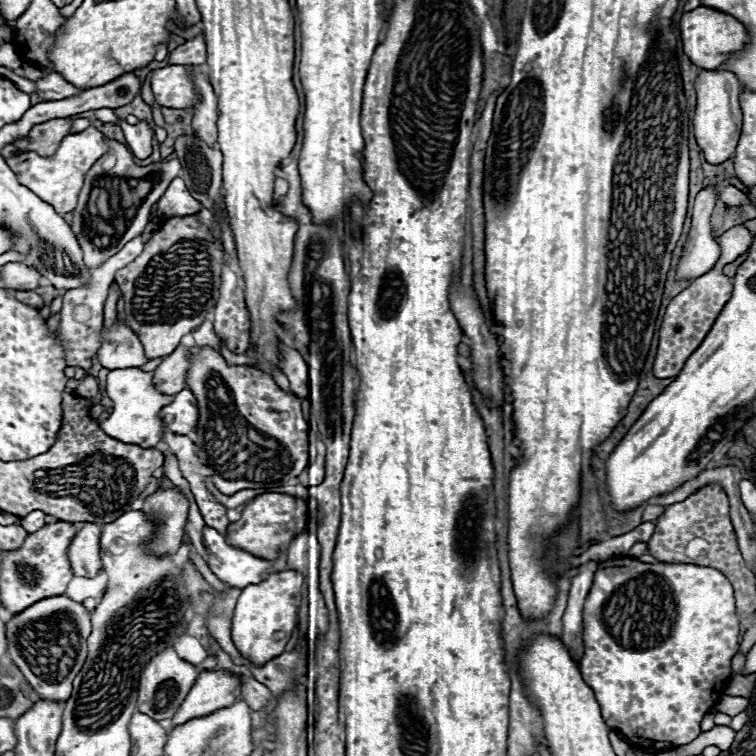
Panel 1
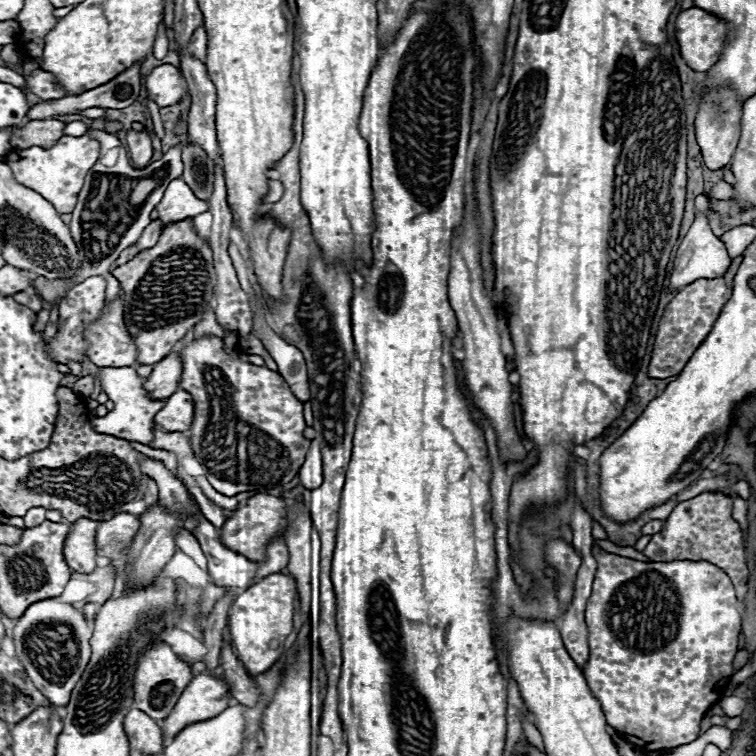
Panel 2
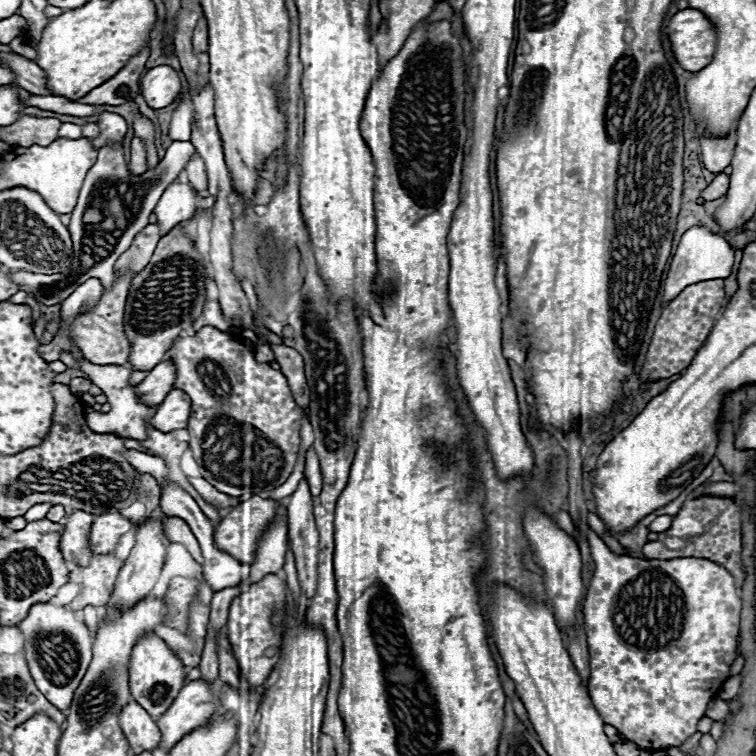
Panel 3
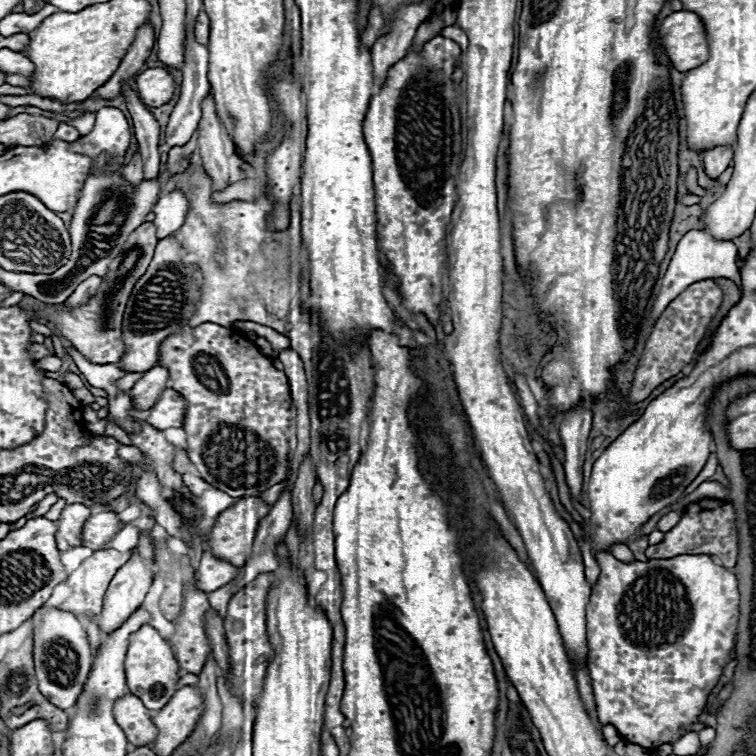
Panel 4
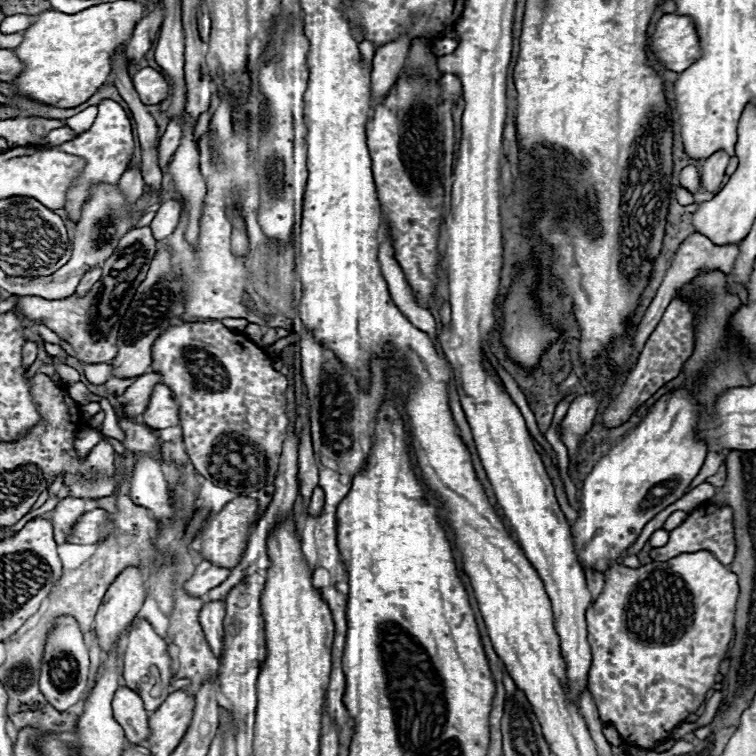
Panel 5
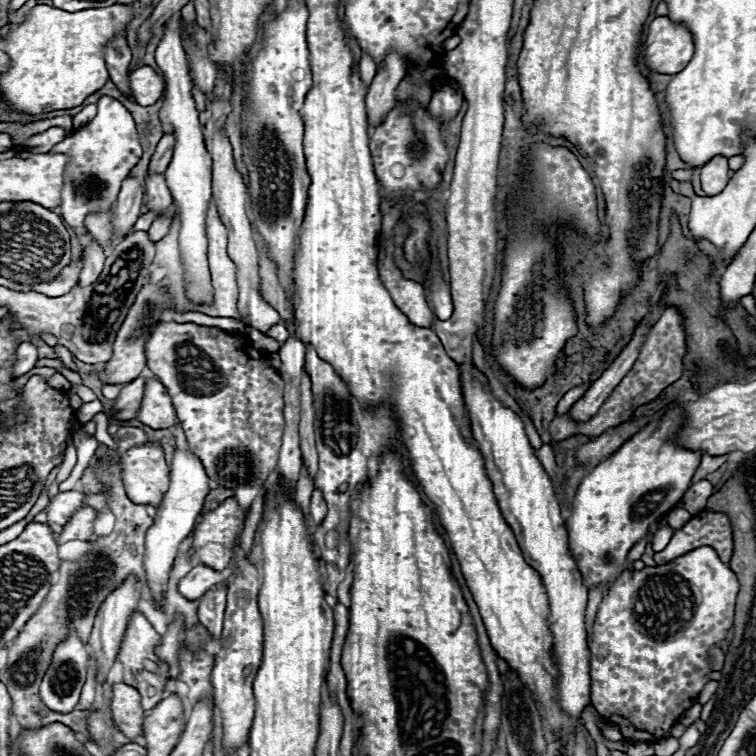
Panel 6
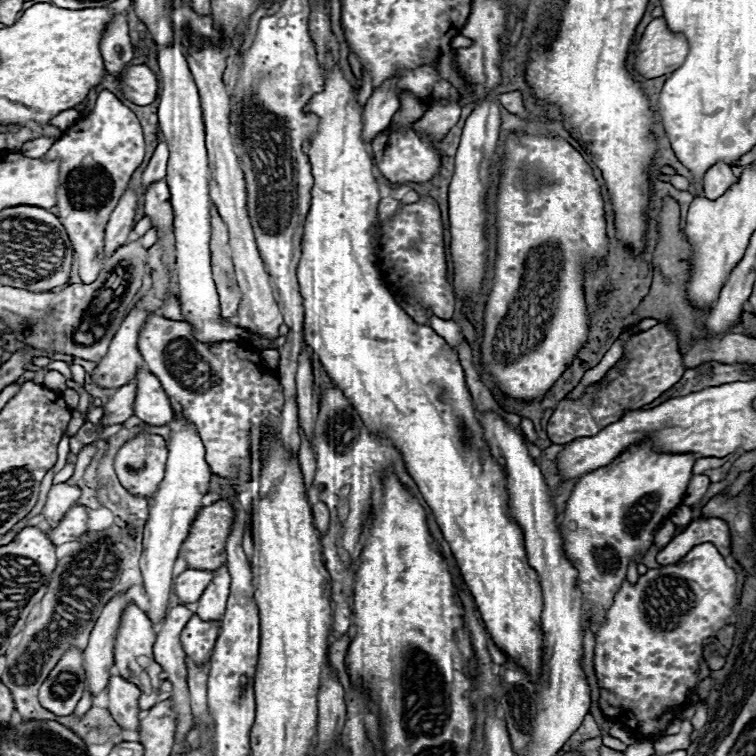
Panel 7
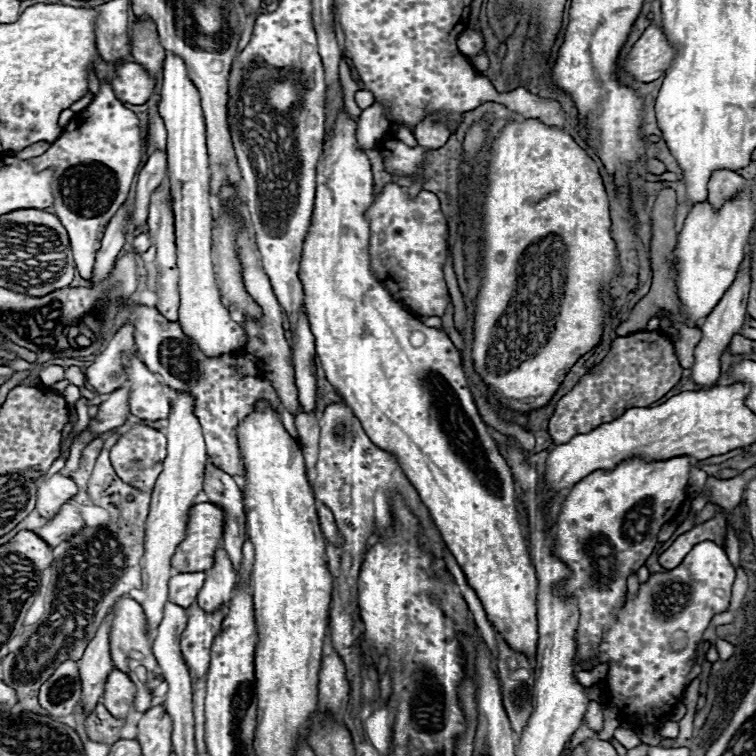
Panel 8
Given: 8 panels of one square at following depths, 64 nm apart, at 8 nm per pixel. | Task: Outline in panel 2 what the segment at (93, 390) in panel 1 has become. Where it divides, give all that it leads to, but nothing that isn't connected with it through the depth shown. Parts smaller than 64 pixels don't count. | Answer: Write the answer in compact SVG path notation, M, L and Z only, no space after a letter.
M86 376L86 378L78 378L78 382L72 386L72 390L76 394L82 394L82 396L90 396L92 390L94 390L94 378L92 376Z

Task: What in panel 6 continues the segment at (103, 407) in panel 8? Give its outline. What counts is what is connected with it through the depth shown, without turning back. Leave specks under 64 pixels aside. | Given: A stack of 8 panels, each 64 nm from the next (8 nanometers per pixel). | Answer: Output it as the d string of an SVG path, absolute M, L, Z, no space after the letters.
M136 378L126 384L114 400L112 406L112 420L132 420L140 408L140 400L144 396L144 378Z

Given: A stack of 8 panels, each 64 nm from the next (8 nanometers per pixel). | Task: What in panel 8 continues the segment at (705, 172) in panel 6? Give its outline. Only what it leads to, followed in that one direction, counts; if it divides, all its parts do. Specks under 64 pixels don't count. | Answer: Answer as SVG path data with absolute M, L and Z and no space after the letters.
M718 170L712 174L708 182L708 202L712 204L712 208L718 210L726 200L732 200L740 192L744 192L744 188L746 188L746 178L742 178L736 172Z

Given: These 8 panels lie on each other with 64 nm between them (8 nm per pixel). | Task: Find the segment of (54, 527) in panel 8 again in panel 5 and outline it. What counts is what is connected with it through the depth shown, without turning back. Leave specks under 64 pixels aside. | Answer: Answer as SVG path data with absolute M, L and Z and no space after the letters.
M100 508L88 510L72 526L72 532L68 534L66 540L74 542L74 544L98 544L102 540L102 536L98 534L98 526L106 520L108 520L108 514L104 510L100 510Z

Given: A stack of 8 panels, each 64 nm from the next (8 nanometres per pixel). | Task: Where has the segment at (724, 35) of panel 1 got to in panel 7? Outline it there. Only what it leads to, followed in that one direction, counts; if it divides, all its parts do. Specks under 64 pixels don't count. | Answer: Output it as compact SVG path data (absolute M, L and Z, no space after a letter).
M662 18L652 20L640 38L632 68L644 78L658 78L674 72L688 54L684 36L672 34Z

